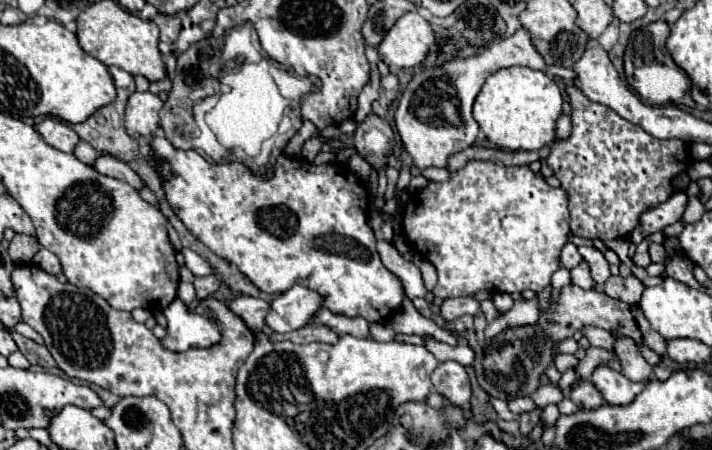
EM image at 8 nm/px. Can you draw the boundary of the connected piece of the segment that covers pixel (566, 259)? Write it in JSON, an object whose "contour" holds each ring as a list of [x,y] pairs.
{"contour":[[[566,243],[564,249],[562,249],[562,255],[560,255],[560,265],[562,265],[564,269],[572,269],[572,267],[576,267],[580,261],[582,261],[582,257],[580,257],[576,245]]]}

